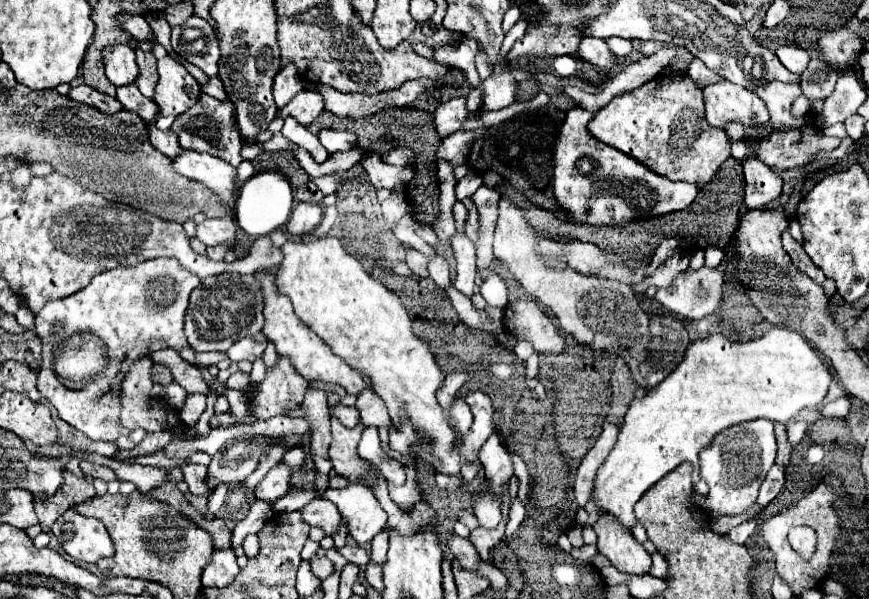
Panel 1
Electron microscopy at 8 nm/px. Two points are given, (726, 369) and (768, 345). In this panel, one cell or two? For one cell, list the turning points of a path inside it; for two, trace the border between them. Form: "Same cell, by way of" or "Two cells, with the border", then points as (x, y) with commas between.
Same cell, by way of (747, 359)

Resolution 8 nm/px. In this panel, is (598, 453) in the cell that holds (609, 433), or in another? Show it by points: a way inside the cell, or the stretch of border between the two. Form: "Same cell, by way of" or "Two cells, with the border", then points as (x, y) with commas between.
Same cell, by way of (605, 443)

